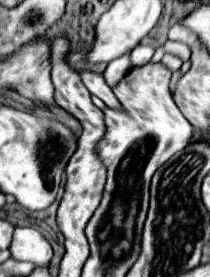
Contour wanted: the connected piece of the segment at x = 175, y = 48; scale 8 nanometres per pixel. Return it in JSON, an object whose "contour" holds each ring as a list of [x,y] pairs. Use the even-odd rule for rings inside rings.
{"contour":[[[168,40],[165,43],[165,52],[179,55],[183,62],[188,61],[191,56],[190,48],[183,43]]]}

